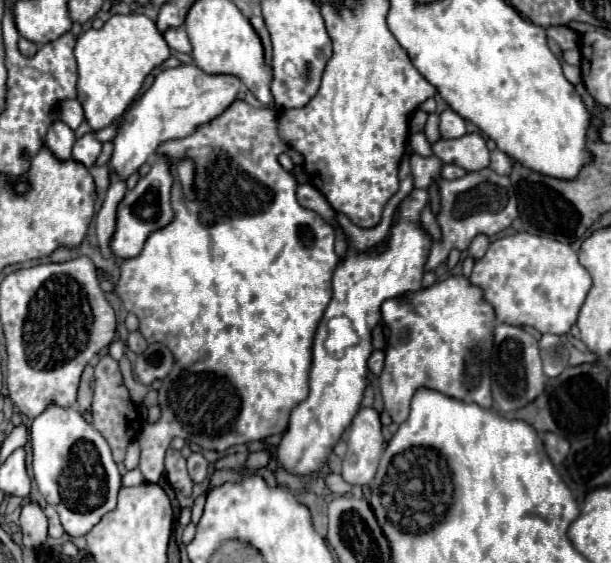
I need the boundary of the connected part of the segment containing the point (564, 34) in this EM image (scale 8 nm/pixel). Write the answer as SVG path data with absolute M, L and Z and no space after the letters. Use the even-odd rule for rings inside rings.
M549 27L547 35L555 39L561 49L575 49L579 45L579 37L569 27Z

